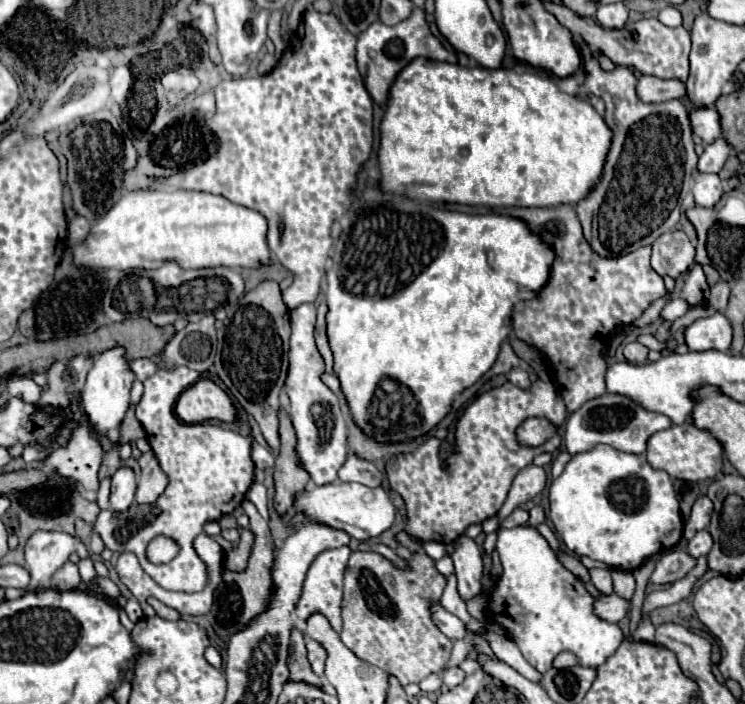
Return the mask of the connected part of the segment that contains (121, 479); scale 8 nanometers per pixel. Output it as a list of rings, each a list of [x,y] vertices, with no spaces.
[[[121,468],[115,472],[111,478],[111,510],[121,514],[127,512],[135,500],[135,488],[137,488],[137,478],[129,468]]]

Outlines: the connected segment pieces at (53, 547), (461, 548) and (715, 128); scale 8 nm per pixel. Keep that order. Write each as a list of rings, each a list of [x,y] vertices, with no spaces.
[[[35,532],[25,544],[31,590],[47,590],[53,574],[69,560],[73,550],[87,550],[87,546],[65,532]]]
[[[459,536],[453,542],[451,552],[457,576],[457,590],[461,598],[473,598],[481,594],[481,574],[483,574],[483,561],[481,547],[469,536]]]
[[[693,108],[691,110],[691,126],[693,126],[693,134],[697,134],[703,140],[703,144],[709,144],[721,136],[721,124],[719,124],[717,110]]]

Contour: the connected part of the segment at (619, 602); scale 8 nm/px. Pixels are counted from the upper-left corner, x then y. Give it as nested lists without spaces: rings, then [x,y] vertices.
[[[611,594],[611,596],[601,596],[595,602],[595,614],[607,622],[619,622],[621,618],[625,618],[631,612],[631,602]]]

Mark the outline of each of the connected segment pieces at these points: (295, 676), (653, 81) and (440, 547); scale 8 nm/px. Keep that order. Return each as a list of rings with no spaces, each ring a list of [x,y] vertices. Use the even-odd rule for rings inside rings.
[[[293,630],[291,634],[291,650],[289,650],[289,680],[301,680],[313,686],[321,686],[321,678],[311,672],[311,666],[307,662],[307,650],[305,650],[305,638],[299,630]]]
[[[639,76],[637,94],[645,102],[665,102],[665,100],[677,98],[683,102],[687,110],[693,108],[687,94],[687,84],[681,84],[681,80],[661,80],[657,76]]]
[[[425,542],[425,544],[423,544],[423,548],[425,548],[427,556],[431,556],[433,560],[439,560],[439,558],[447,556],[445,544],[441,544],[441,542]]]

